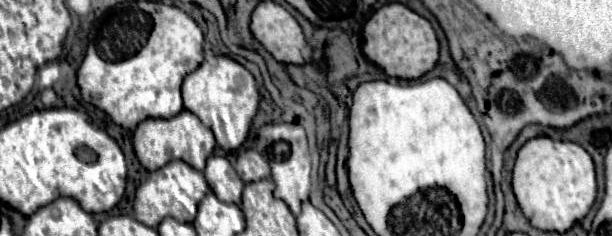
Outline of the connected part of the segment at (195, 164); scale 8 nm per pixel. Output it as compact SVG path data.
M182 110L178 116L174 116L170 120L148 118L148 120L140 122L136 126L136 130L132 132L132 144L134 144L134 152L136 152L138 162L146 170L162 168L170 160L184 160L188 166L202 170L206 166L206 158L214 152L216 140L214 140L212 130L206 128L192 112Z

